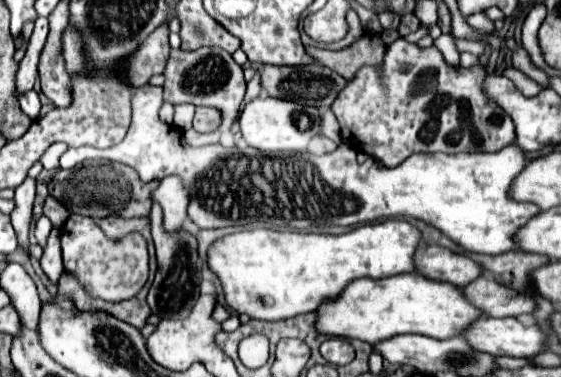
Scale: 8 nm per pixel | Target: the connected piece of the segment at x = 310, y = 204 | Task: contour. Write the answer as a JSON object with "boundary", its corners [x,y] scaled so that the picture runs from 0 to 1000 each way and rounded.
{"boundary":[[[258,225],[237,247],[237,316],[226,347],[226,363],[194,395],[173,390],[127,390],[109,411],[109,443],[123,448],[152,422],[176,416],[194,427],[212,427],[237,443],[251,480],[287,480],[298,464],[316,464],[330,501],[337,501],[337,576],[358,607],[380,602],[408,602],[408,597],[440,597],[451,586],[469,586],[487,597],[497,613],[540,613],[540,607],[565,607],[565,602],[594,602],[594,597],[640,597],[693,576],[736,576],[750,581],[786,618],[793,618],[807,645],[825,655],[840,671],[872,671],[889,676],[911,666],[918,655],[914,623],[922,602],[932,602],[950,570],[957,570],[957,549],[947,538],[914,538],[904,523],[907,485],[918,464],[936,443],[939,416],[936,406],[914,385],[900,390],[886,406],[740,406],[725,416],[708,443],[693,448],[683,443],[679,427],[654,416],[651,432],[633,427],[633,401],[608,379],[594,406],[583,411],[554,411],[554,406],[465,406],[455,401],[451,411],[433,411],[426,395],[405,395],[394,379],[365,385],[362,395],[348,395],[333,385],[319,363],[319,342],[298,332],[283,316],[283,284],[291,273],[287,231]]]}

